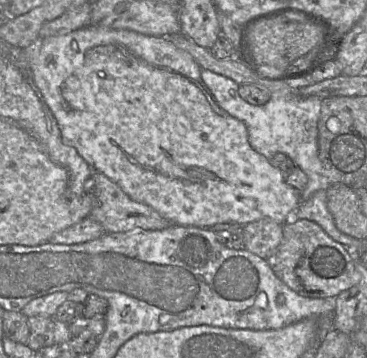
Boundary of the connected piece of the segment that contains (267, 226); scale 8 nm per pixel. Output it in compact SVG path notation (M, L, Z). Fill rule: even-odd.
M261 219L244 225L243 232L245 249L267 260L282 242L283 224Z

